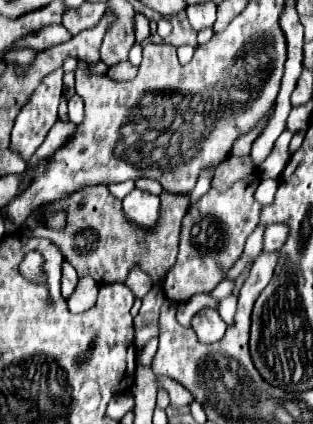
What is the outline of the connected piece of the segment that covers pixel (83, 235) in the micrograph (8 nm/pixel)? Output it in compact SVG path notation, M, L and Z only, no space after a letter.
M87 186L83 190L73 192L73 196L51 202L42 206L45 212L53 210L67 210L67 226L63 232L55 232L49 228L43 228L41 214L33 211L29 220L23 226L23 232L27 236L45 236L57 244L57 248L63 252L63 256L73 264L79 276L91 276L97 284L113 284L113 282L125 282L127 274L133 266L143 268L149 278L161 286L165 280L165 274L175 264L179 254L179 234L181 234L181 222L185 218L185 212L189 210L189 196L169 196L169 192L163 190L160 195L161 216L155 226L141 228L131 224L123 212L121 200L109 194L105 186Z

